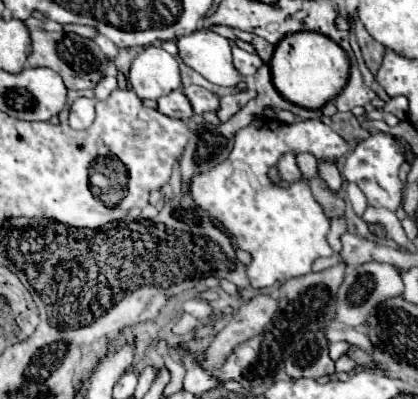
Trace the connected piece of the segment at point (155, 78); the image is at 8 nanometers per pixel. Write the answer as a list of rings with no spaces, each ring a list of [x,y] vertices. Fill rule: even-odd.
[[[155,45],[143,49],[133,59],[129,71],[129,83],[139,99],[153,99],[153,101],[183,87],[175,57]]]

